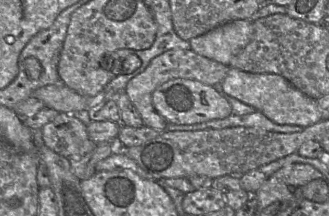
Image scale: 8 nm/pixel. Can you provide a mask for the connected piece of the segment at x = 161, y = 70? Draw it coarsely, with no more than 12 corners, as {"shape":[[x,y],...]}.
{"shape":[[192,49],[152,59],[124,92],[143,125],[164,132],[152,94],[173,79],[214,86],[227,65]]}

